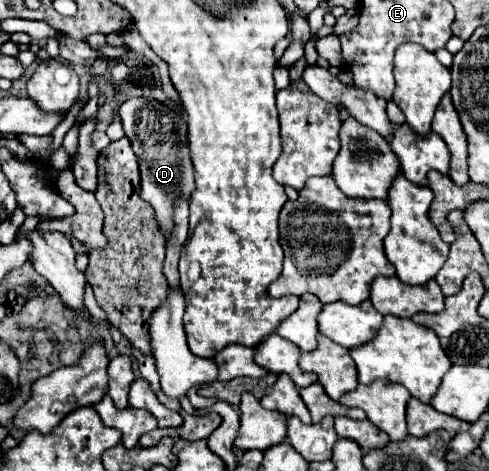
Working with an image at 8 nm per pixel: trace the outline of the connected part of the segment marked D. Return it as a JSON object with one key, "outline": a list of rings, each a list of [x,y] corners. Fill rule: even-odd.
{"outline":[[[128,98],[118,110],[126,136],[132,142],[138,166],[142,172],[140,198],[154,208],[158,228],[166,240],[174,232],[174,204],[182,198],[190,200],[194,192],[194,166],[188,148],[188,122],[182,114],[168,108],[158,100]]]}

